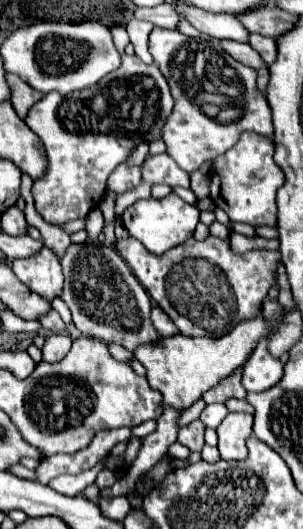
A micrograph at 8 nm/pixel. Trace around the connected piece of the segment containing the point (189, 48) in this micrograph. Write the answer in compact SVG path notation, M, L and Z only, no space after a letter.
M156 27L150 33L150 53L154 57L154 63L166 77L172 97L174 97L174 111L162 131L162 139L166 143L166 155L172 157L180 165L180 169L184 169L186 173L200 169L202 163L228 151L238 141L238 135L242 131L254 131L266 137L274 135L270 107L266 103L266 97L260 93L256 85L256 71L232 59L220 45L186 37L180 31Z

